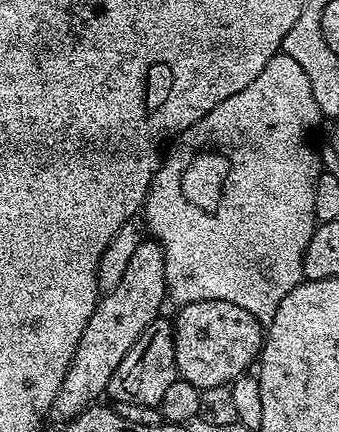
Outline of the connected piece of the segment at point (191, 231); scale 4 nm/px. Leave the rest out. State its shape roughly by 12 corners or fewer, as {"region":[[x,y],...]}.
{"region":[[279,53],[182,131],[145,223],[177,305],[262,325],[303,281],[321,159]]}

